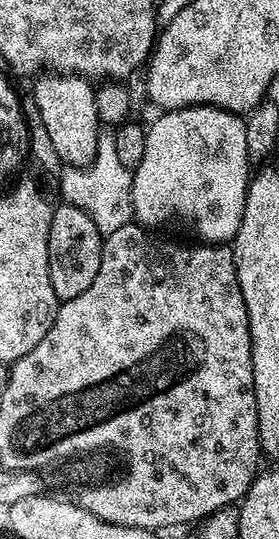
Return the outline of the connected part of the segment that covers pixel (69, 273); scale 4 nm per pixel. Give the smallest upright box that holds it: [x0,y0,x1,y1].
[50,202,104,300]

